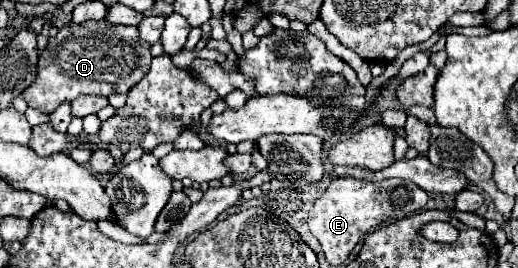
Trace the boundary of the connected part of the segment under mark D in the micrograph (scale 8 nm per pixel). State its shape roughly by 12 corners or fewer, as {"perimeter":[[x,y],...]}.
{"perimeter":[[106,19],[68,23],[24,97],[50,115],[128,93],[150,43]]}

